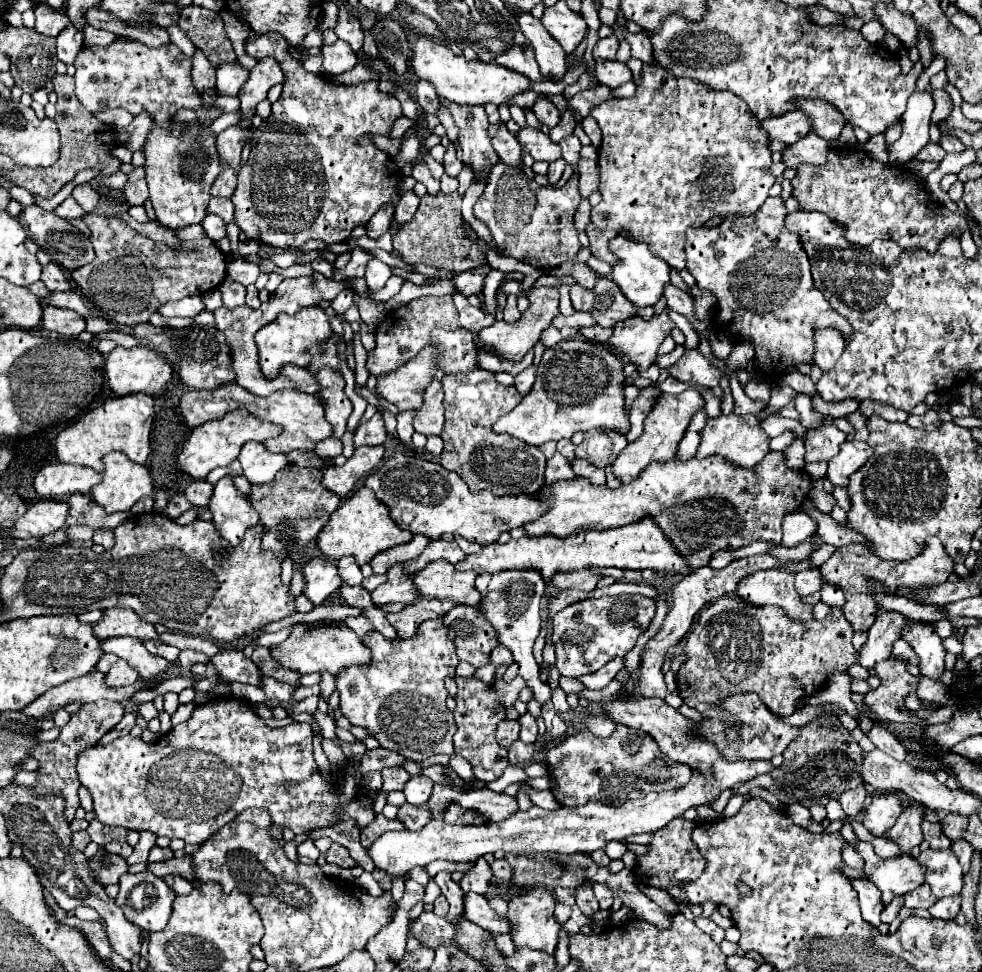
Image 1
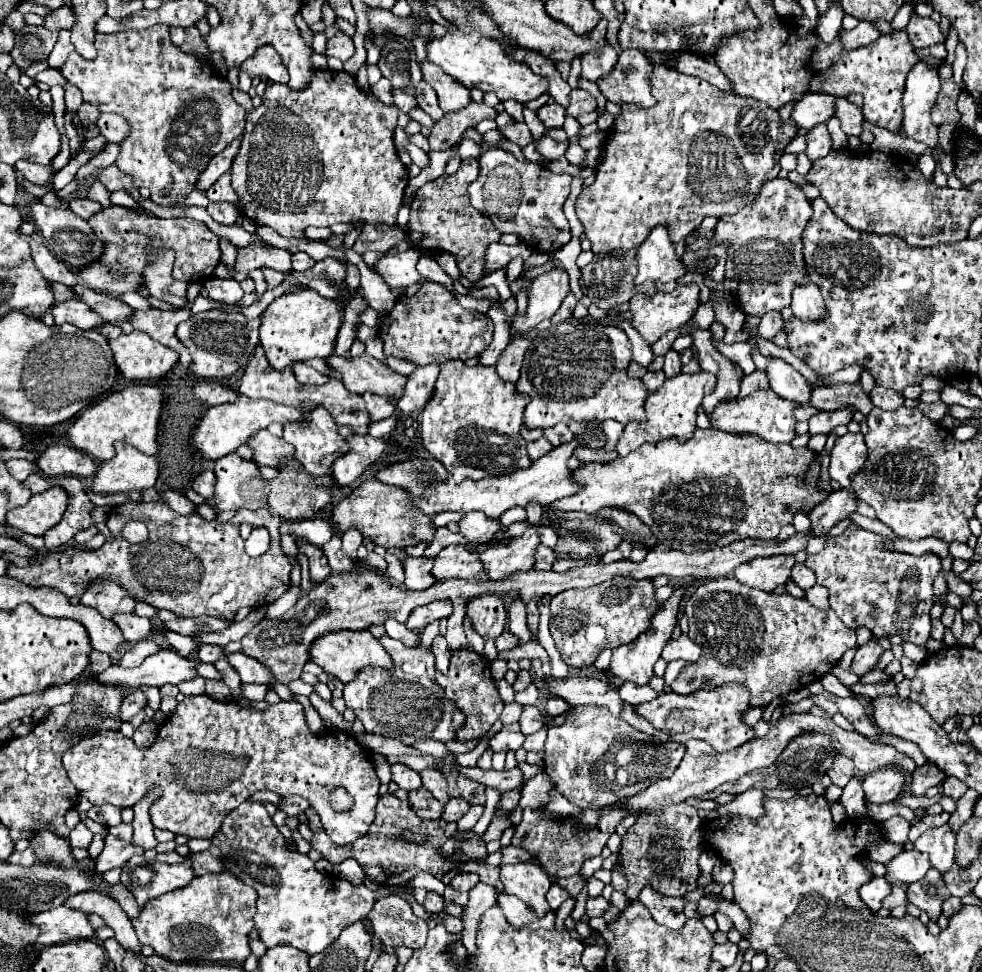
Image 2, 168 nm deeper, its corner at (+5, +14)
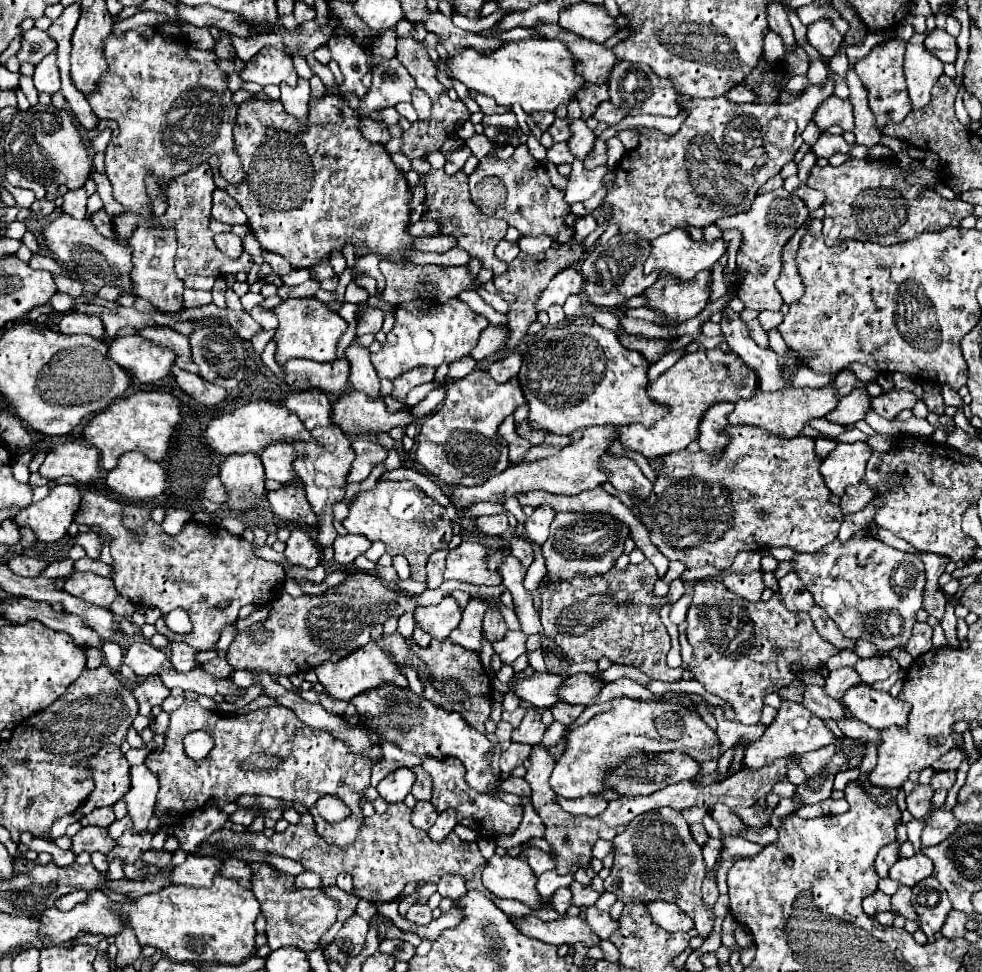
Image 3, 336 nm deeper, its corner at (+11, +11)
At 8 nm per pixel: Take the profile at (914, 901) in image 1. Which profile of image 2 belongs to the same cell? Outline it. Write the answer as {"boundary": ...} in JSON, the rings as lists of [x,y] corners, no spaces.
{"boundary":[[[931,868],[925,878],[921,878],[919,882],[913,882],[907,886],[907,898],[909,902],[917,904],[921,910],[929,912],[931,916],[939,916],[941,914],[941,904],[945,898],[949,898],[949,890],[941,878],[941,874]]]}

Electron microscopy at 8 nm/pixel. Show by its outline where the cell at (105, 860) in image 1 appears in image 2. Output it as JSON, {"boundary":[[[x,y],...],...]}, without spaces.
{"boundary":[[[107,834],[105,838],[105,848],[103,852],[95,858],[95,870],[99,874],[111,870],[111,868],[123,868],[125,862],[135,856],[135,854],[143,854],[141,848],[133,846],[131,842],[125,842],[125,840],[119,840],[111,834]]]}

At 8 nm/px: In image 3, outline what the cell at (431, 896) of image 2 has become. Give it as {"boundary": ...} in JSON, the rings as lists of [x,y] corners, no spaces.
{"boundary":[[[421,903],[411,905],[405,917],[407,917],[409,921],[417,923],[417,925],[427,925],[427,923],[433,919],[433,917],[431,917],[431,909],[429,909],[427,905],[421,905]]]}

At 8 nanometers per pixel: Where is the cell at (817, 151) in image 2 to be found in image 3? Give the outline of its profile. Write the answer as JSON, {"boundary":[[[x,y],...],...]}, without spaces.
{"boundary":[[[821,133],[819,141],[811,147],[815,151],[817,157],[825,157],[829,159],[835,153],[847,153],[851,147],[845,143],[845,139],[841,135],[829,135],[829,133]]]}

